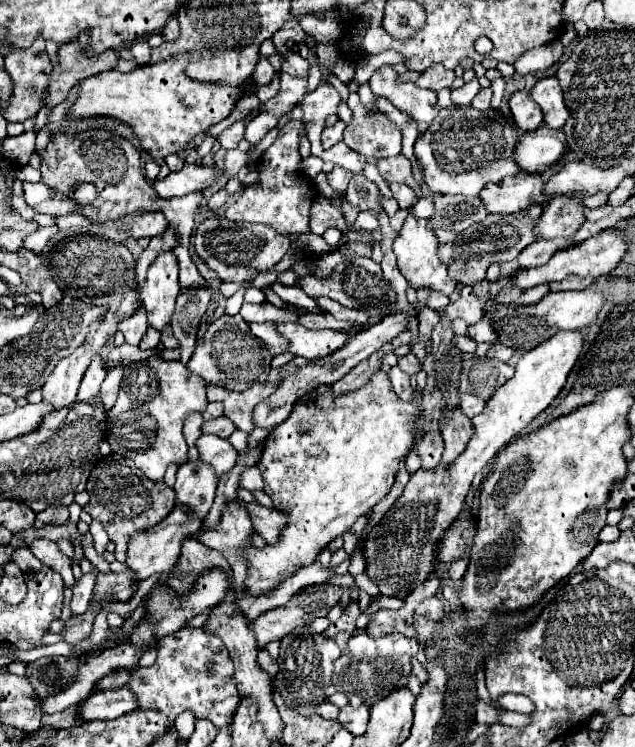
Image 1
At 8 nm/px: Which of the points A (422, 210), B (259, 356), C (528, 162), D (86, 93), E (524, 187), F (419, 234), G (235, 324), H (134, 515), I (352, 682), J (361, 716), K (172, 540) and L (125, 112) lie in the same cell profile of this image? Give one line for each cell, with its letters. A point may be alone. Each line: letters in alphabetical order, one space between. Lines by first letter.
A
B G
C
D L
E
F
H
I
J
K

